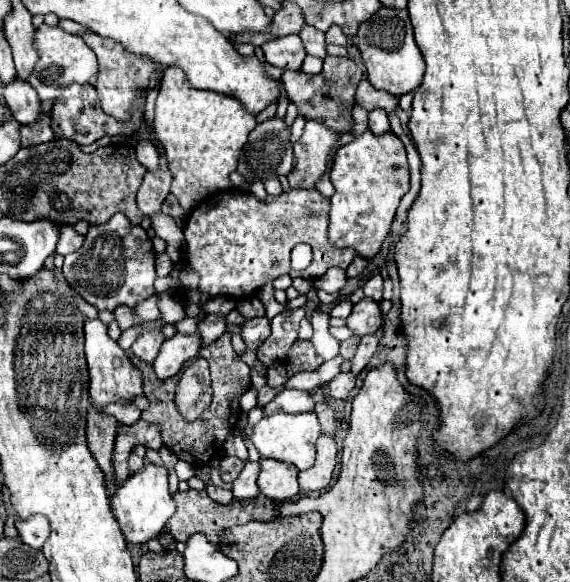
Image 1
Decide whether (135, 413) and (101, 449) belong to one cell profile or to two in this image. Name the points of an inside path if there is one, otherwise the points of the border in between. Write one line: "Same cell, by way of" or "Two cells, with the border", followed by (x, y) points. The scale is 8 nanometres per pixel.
Two cells, with the border (98, 409), (98, 411), (104, 415), (114, 416), (117, 419), (118, 424)

